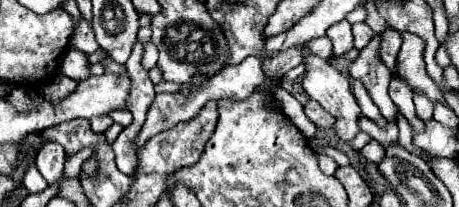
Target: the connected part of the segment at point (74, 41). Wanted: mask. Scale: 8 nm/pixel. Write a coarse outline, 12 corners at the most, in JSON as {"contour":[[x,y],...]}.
{"contour":[[84,19],[73,32],[70,45],[84,53],[100,47]]}

